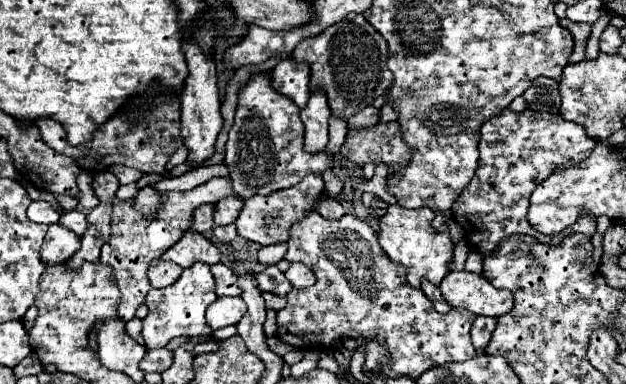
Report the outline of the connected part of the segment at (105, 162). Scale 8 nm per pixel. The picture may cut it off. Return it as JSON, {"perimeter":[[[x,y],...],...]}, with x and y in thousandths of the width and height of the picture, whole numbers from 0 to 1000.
{"perimeter":[[[251,216],[244,227],[238,227],[235,237],[228,237],[228,242],[219,242],[212,253],[206,253],[203,268],[181,305],[174,305],[174,315],[168,315],[168,326],[155,331],[155,341],[149,346],[149,357],[136,378],[117,383],[107,367],[97,372],[94,320],[85,315],[85,310],[69,310],[69,315],[56,315],[56,320],[65,331],[65,357],[69,357],[72,372],[78,372],[88,393],[117,409],[117,419],[133,445],[142,445],[142,451],[161,451],[171,435],[187,430],[187,424],[203,430],[203,435],[212,435],[212,440],[222,440],[228,451],[260,451],[270,409],[292,378],[292,367],[289,367],[289,331],[286,331],[286,253],[276,237],[264,237]]]}

